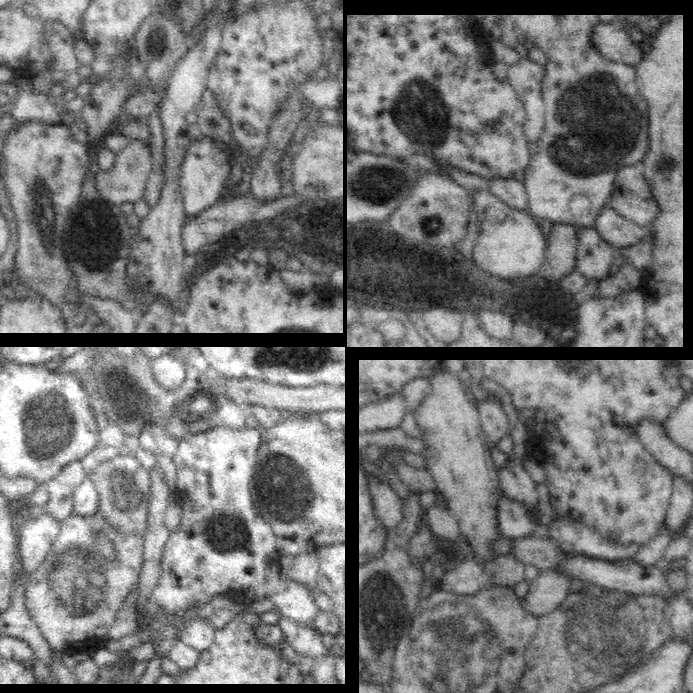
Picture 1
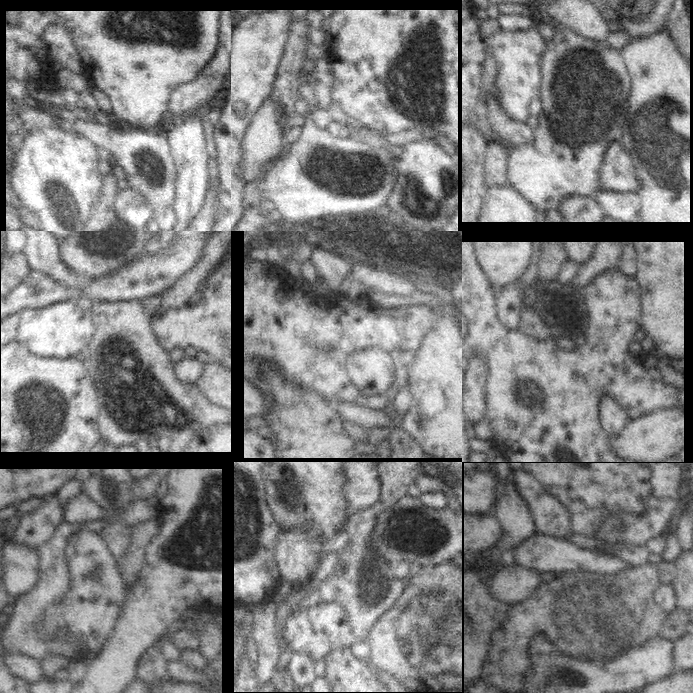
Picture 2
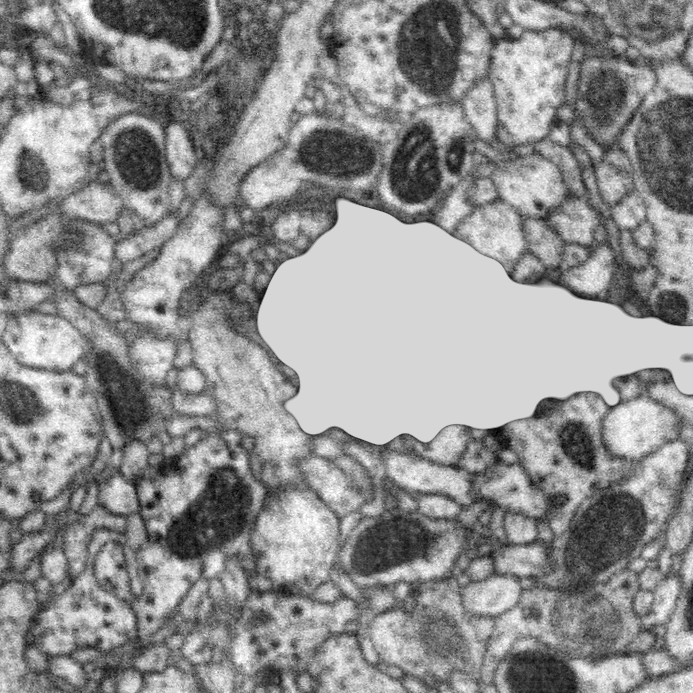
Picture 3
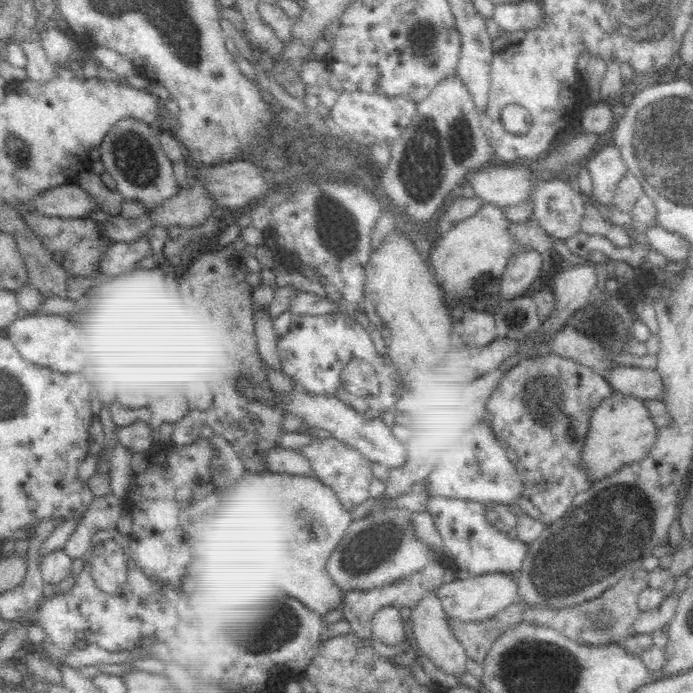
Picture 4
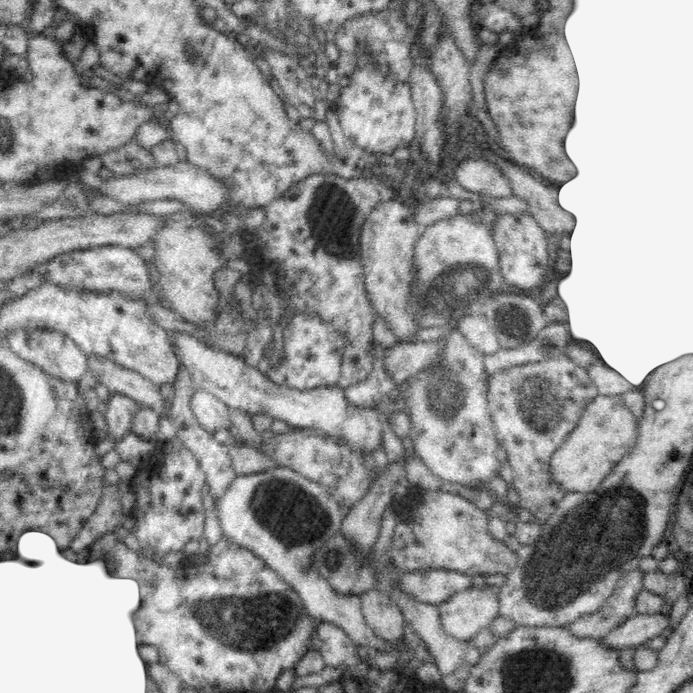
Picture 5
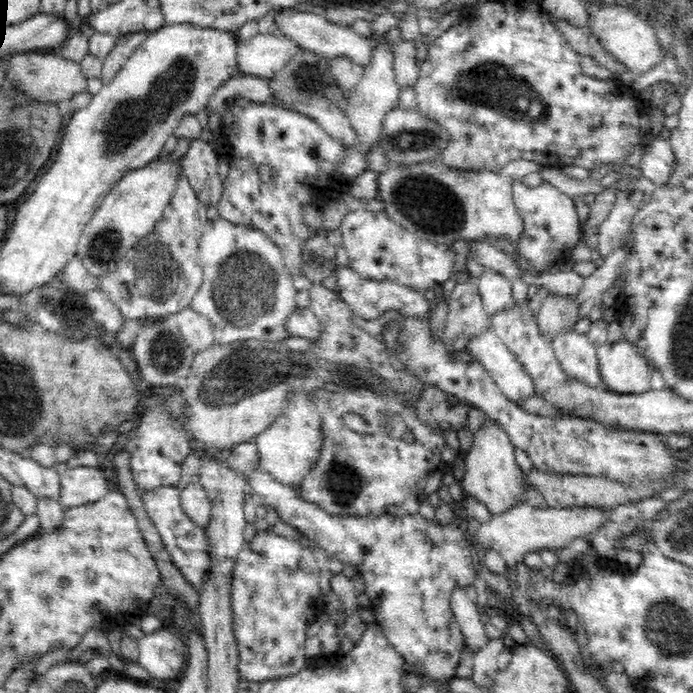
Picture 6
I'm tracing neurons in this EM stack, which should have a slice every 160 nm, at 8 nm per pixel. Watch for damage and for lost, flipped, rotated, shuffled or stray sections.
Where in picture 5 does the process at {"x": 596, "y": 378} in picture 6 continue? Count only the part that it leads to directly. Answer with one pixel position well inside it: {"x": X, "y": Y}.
{"x": 114, "y": 377}

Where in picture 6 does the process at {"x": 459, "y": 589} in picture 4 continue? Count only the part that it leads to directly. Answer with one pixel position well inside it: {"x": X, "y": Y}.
{"x": 259, "y": 56}

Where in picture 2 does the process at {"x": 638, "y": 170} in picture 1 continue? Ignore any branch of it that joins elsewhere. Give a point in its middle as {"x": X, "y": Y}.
{"x": 616, "y": 173}

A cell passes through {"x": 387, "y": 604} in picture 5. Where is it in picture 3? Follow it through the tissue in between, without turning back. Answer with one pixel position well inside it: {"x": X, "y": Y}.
{"x": 398, "y": 636}

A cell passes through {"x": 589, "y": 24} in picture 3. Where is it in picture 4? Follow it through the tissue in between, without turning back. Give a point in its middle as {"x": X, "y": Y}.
{"x": 515, "y": 17}

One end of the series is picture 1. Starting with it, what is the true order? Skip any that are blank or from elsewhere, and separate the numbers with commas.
1, 2, 3, 4, 5, 6

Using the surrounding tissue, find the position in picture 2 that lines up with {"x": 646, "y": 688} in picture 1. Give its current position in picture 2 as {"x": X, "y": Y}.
{"x": 640, "y": 672}

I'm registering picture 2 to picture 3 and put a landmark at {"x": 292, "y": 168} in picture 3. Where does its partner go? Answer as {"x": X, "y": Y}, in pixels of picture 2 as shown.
{"x": 289, "y": 177}

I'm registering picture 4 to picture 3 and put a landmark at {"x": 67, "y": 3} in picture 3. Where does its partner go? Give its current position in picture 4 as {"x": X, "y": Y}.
{"x": 54, "y": 0}

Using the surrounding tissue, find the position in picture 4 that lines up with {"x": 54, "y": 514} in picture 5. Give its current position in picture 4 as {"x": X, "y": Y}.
{"x": 50, "y": 514}

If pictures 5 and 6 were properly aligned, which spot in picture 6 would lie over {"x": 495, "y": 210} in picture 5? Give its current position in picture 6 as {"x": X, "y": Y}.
{"x": 174, "y": 467}

